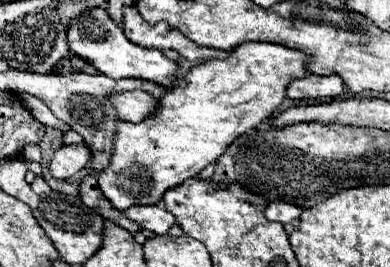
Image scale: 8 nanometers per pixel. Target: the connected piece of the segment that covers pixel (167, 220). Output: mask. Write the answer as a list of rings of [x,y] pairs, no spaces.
[[[133,205],[125,211],[125,215],[127,219],[139,223],[143,229],[157,235],[167,235],[175,225],[175,217],[161,205]]]

